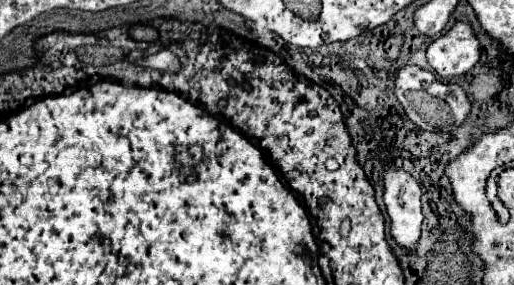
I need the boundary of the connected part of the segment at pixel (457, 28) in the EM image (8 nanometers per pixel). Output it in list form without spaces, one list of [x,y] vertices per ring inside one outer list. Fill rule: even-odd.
[[[457,21],[447,35],[435,39],[427,47],[427,61],[445,81],[469,73],[479,61],[479,41],[471,25]]]

